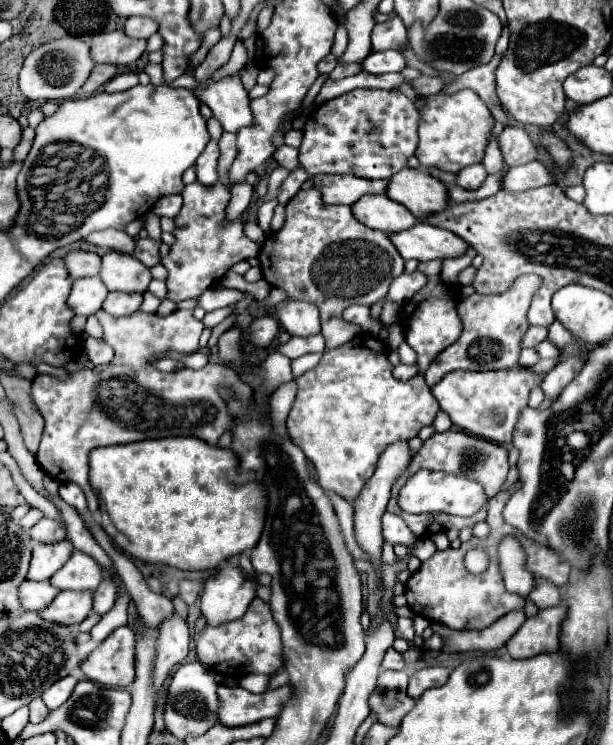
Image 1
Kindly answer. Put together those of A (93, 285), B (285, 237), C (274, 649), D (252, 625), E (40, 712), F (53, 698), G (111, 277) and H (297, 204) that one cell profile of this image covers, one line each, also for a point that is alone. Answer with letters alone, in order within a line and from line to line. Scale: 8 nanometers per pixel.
A
B H
C D
E
F
G

